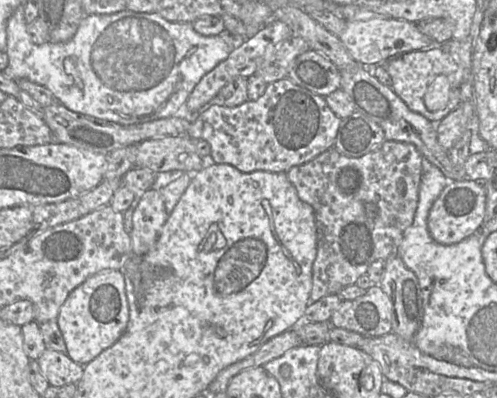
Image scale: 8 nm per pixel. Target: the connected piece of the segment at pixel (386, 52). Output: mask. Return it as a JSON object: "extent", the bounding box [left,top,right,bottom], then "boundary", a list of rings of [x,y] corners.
{"extent":[338,18,434,66],"boundary":[[[372,18],[365,21],[347,21],[346,28],[338,38],[343,43],[351,57],[362,66],[386,63],[388,60],[406,52],[430,49],[434,44],[427,35],[419,30],[416,23],[393,18]]]}

